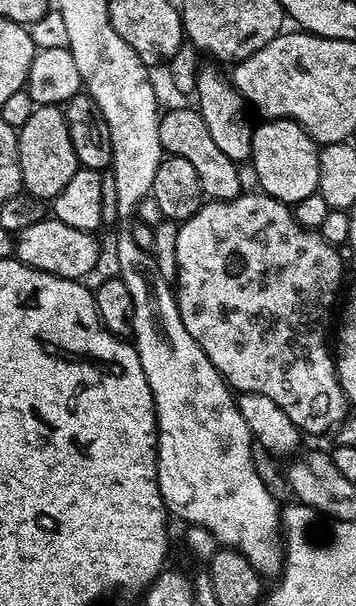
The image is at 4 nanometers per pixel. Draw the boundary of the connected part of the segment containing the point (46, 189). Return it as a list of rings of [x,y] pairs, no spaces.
[[[39,107],[26,118],[26,126],[18,130],[16,137],[18,162],[20,163],[20,183],[23,191],[45,202],[50,202],[74,178],[78,161],[74,146],[70,142],[70,130],[66,118],[59,107]]]

